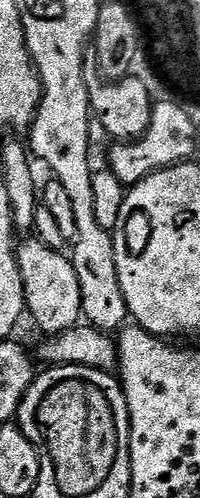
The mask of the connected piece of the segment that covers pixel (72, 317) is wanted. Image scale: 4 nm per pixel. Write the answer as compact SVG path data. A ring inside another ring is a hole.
M31 238L17 245L18 269L22 271L22 285L26 295L26 312L46 334L66 332L83 319L80 278L76 278L73 259L57 248L50 248L43 240Z

